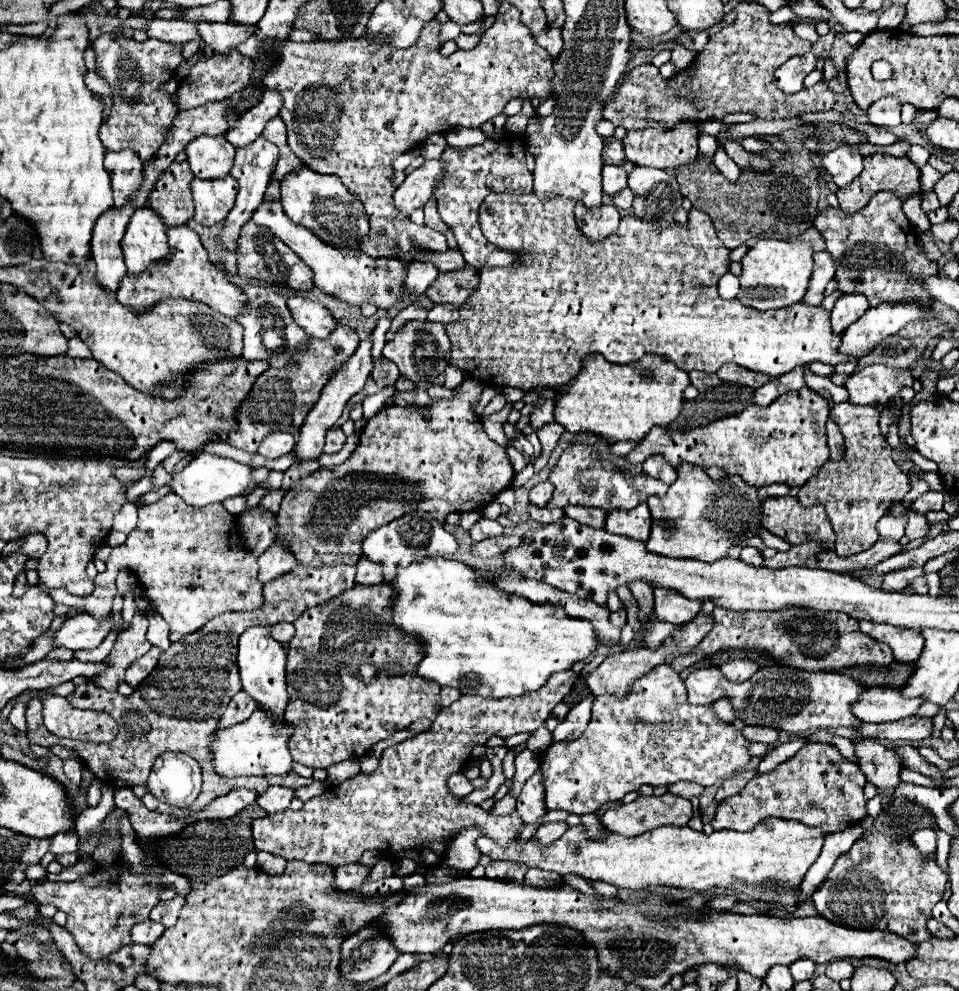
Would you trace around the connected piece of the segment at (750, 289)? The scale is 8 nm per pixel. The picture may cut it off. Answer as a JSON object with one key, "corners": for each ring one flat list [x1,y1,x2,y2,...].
{"corners":[[761,239,757,241,747,255,743,257,743,273,739,277,741,289,737,299,759,311,767,309,781,309,799,303,805,293,813,273,813,247,805,241,775,241,775,239]]}

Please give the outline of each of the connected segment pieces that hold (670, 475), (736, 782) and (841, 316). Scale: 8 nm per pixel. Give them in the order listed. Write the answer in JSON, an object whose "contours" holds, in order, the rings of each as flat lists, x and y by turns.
{"contours":[[[651,455,651,457,647,457,645,463,643,463,643,471,647,475,663,479,667,485,671,485,677,479,675,467,671,467,663,455]],[[749,769,749,771,745,771,745,773,739,773,739,775,735,775,735,777,725,779,725,781,717,787,715,801,717,801,717,803,721,803,723,799,727,799,727,797,731,797,731,795,739,793,739,791,747,785,747,781,749,781,751,777,755,777,755,769]],[[849,293,837,299,831,311,831,329,835,333,845,331,851,323,855,323,869,309,869,301,861,293]]]}

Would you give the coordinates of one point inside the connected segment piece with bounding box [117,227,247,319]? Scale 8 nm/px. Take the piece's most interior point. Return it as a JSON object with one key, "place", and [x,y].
{"place":[186,272]}

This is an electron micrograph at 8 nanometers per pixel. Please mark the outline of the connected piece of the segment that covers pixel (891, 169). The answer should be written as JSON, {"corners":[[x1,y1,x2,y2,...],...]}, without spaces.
{"corners":[[875,153,875,155,867,155,863,159,863,171,845,187,837,193,837,199,839,199,839,207,847,213,857,213,861,211,865,205,867,205,867,199,871,199,873,193,877,191,897,191,897,195,901,199,905,199,909,193,915,193,919,191,919,169,913,163,909,157,891,157,891,155,881,155,881,153]]}

